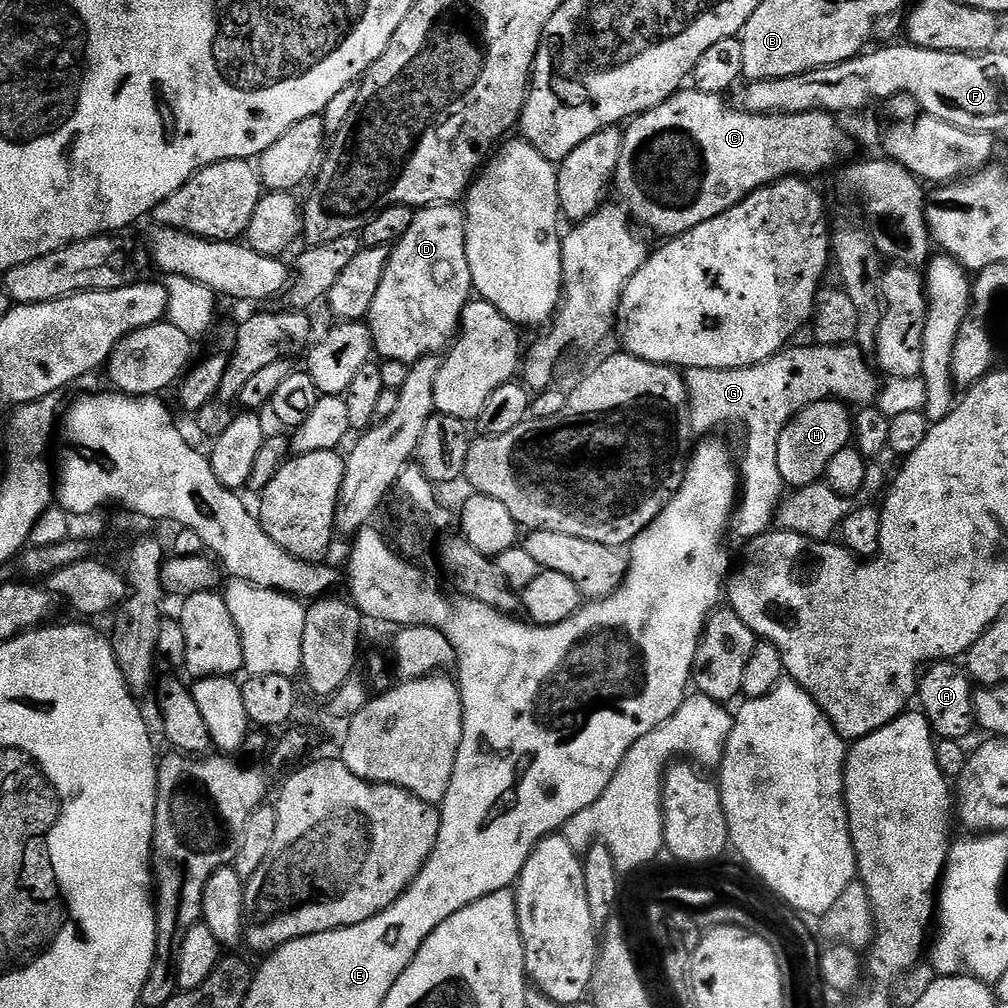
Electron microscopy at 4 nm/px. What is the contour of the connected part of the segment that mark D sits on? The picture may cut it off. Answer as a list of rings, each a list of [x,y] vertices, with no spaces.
[[[433,204],[431,208],[419,209],[413,215],[406,234],[402,234],[389,253],[378,294],[374,294],[374,306],[366,317],[366,323],[372,329],[375,355],[411,366],[415,360],[439,353],[439,348],[443,349],[457,335],[464,307],[473,296],[470,262],[466,258],[463,207],[456,204]]]

